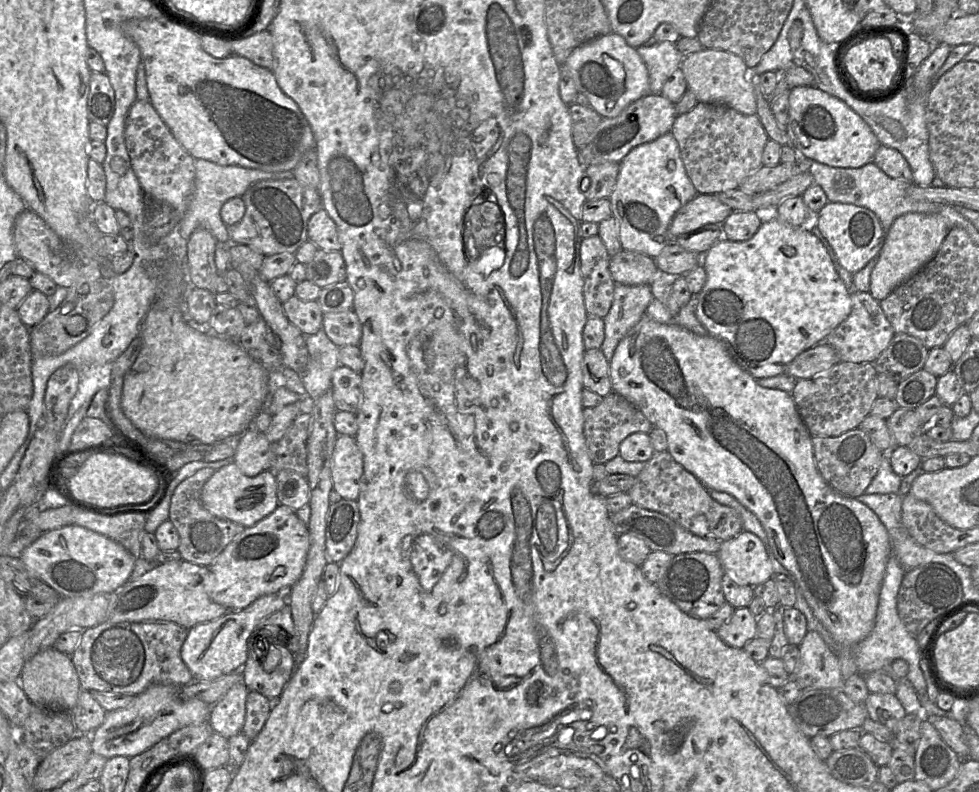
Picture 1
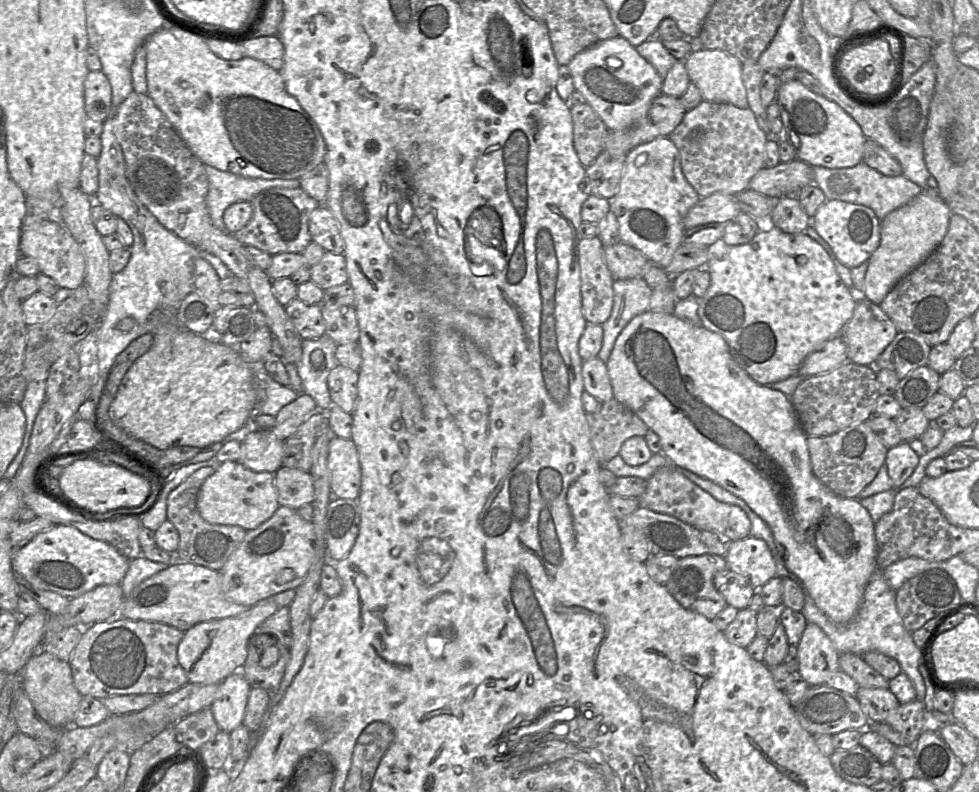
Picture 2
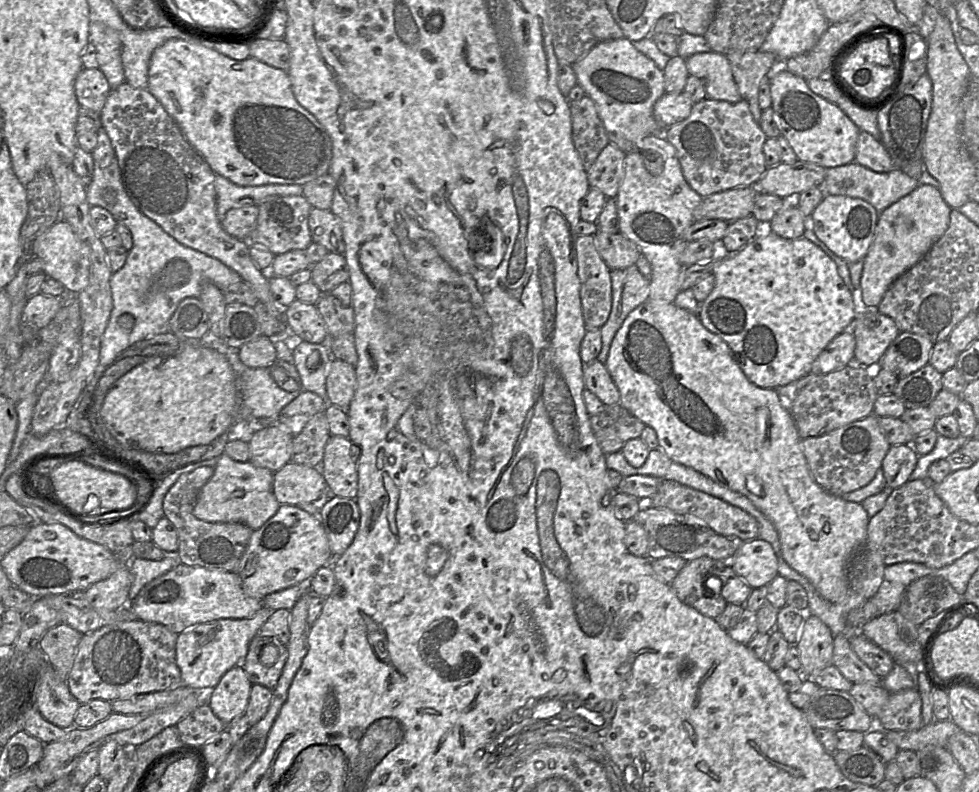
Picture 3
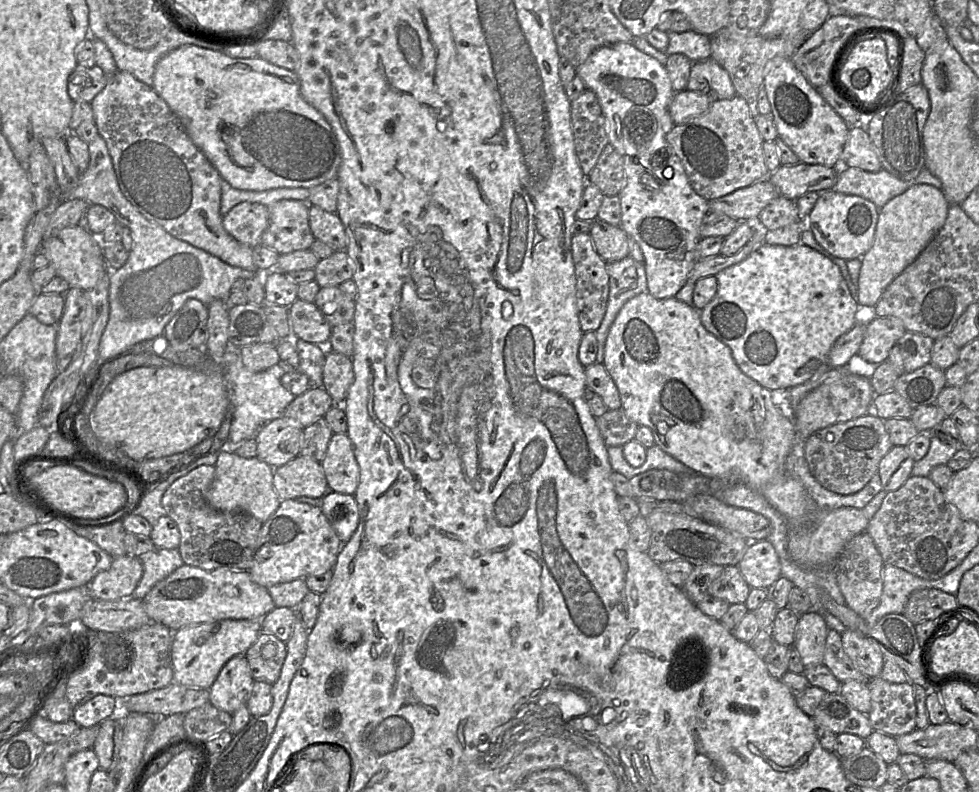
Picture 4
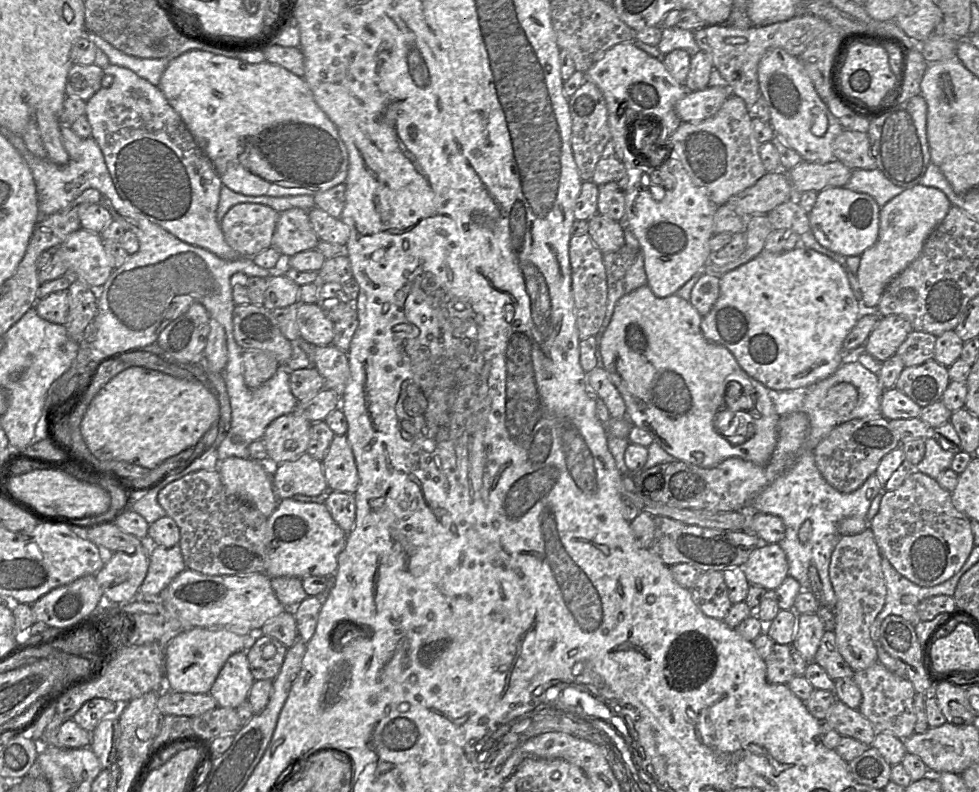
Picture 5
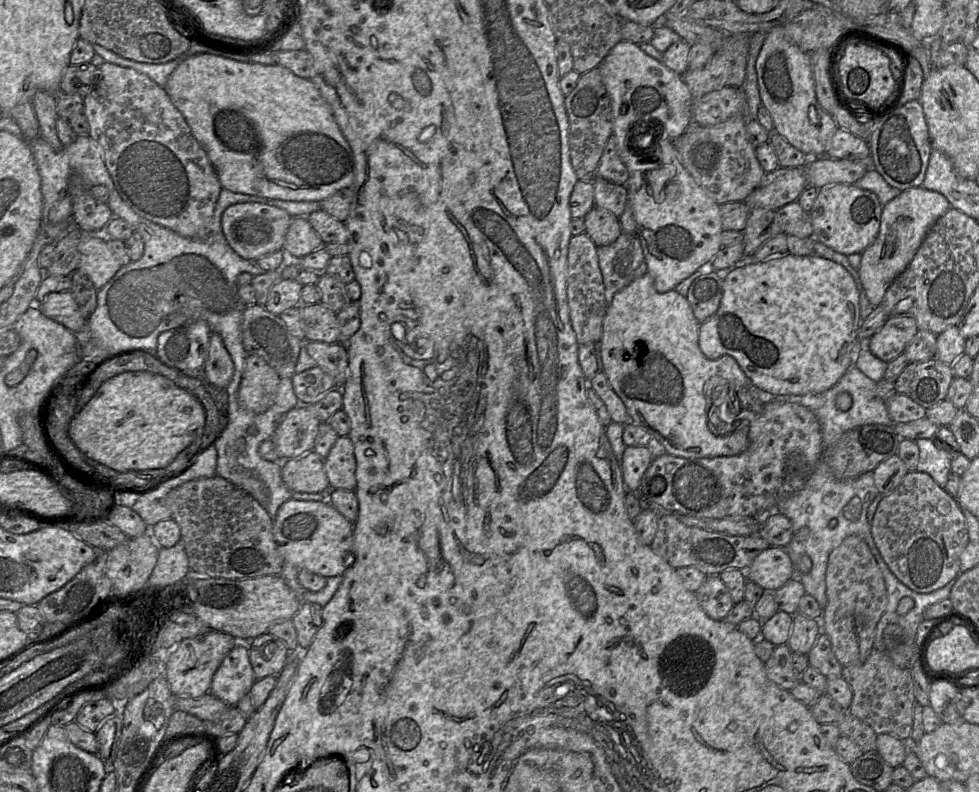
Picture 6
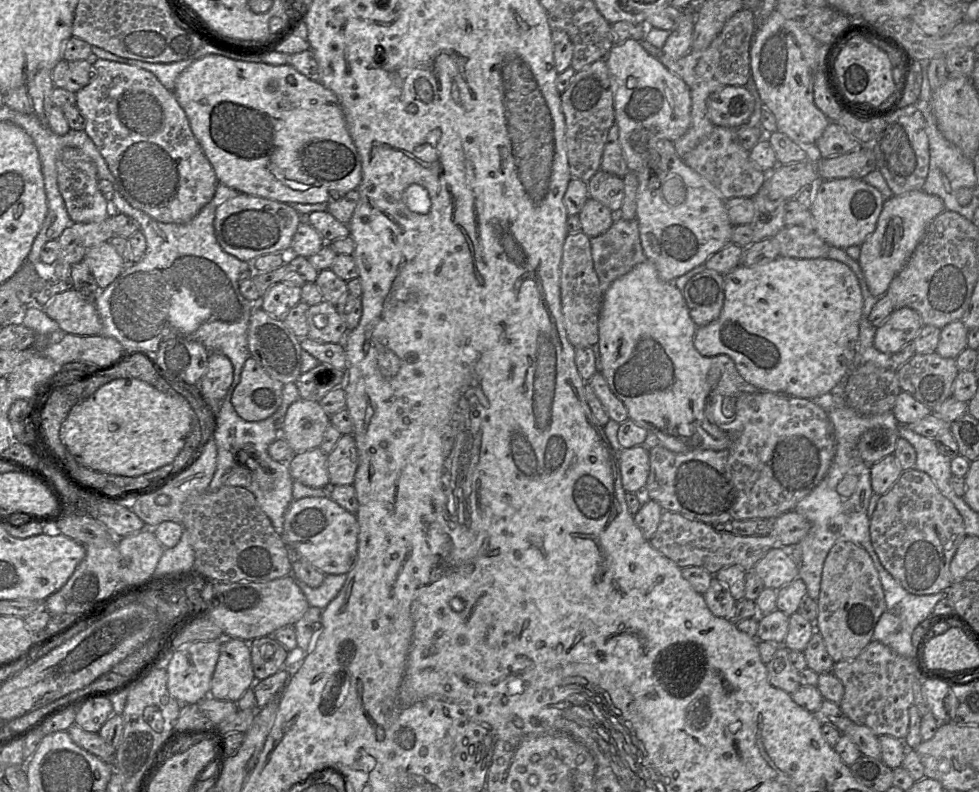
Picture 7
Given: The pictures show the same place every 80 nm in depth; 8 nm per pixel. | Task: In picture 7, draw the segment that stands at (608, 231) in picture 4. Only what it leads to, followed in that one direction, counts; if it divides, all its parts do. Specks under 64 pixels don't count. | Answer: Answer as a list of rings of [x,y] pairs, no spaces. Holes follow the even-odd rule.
[[[589,197],[578,214],[581,231],[589,238],[599,236],[611,227],[617,214]]]

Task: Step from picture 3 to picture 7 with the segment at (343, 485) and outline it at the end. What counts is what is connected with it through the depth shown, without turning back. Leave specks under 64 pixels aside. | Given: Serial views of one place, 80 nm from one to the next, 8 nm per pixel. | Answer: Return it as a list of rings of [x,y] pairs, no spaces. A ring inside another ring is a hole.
[[[352,434],[342,435],[334,449],[327,454],[327,470],[331,485],[353,485],[358,467],[358,449]]]

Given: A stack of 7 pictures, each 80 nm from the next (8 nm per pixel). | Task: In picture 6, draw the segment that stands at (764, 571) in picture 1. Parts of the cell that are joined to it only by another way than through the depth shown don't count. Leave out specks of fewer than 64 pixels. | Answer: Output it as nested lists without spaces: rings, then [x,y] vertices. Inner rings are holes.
[[[769,546],[753,560],[745,575],[764,590],[776,591],[793,579],[796,572],[785,548]]]

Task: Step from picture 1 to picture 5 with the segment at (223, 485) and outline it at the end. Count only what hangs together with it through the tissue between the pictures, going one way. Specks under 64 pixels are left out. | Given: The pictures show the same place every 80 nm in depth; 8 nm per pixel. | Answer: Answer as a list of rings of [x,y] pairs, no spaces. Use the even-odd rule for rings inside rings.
[[[235,456],[223,461],[218,459],[218,472],[227,495],[255,507],[267,518],[274,512],[279,499],[276,496],[272,478],[262,466],[261,460],[243,459]]]

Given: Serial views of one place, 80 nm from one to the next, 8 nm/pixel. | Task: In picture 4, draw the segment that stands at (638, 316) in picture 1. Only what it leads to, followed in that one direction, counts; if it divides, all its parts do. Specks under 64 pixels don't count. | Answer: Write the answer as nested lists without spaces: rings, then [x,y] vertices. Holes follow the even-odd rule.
[[[627,256],[619,261],[605,263],[609,276],[608,304],[603,320],[595,331],[598,343],[596,362],[600,364],[604,362],[605,343],[617,314],[628,300],[647,291],[644,262]]]

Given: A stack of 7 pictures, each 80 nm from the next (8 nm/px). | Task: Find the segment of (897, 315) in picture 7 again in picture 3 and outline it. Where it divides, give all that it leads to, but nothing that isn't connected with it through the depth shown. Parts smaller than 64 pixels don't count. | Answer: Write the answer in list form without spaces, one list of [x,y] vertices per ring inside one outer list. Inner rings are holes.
[[[877,308],[859,311],[851,326],[856,345],[854,358],[866,368],[878,363],[892,341],[901,332],[895,321]]]

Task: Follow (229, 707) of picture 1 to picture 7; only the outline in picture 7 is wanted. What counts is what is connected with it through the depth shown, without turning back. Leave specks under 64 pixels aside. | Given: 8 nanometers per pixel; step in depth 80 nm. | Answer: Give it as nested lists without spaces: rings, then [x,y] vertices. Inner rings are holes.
[[[226,637],[222,639],[209,696],[237,702],[247,689],[252,688],[256,679],[251,663],[250,645],[251,641]]]

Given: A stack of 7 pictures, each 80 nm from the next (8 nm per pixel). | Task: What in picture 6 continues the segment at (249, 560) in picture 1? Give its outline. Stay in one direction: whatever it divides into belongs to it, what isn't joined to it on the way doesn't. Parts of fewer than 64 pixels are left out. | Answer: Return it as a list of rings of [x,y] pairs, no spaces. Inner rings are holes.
[[[293,498],[287,500],[273,519],[273,534],[284,561],[298,569],[306,569],[327,578],[343,575],[355,561],[354,523],[347,520],[331,503]]]

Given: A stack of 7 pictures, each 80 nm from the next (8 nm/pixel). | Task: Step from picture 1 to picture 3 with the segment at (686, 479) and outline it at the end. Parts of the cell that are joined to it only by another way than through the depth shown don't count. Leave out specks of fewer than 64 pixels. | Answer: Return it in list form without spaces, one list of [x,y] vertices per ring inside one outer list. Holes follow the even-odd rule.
[[[663,480],[650,505],[657,508],[668,508],[678,514],[689,514],[703,520],[716,533],[738,542],[750,541],[759,536],[757,520],[739,507],[733,506],[715,496],[695,490],[673,480]]]

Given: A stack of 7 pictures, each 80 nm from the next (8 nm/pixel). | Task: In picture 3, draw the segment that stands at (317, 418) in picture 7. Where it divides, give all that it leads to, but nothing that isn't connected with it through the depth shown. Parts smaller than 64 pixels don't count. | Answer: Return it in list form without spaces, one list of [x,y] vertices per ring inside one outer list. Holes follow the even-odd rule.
[[[278,422],[257,430],[249,441],[249,461],[257,467],[278,471],[291,461],[293,437]]]

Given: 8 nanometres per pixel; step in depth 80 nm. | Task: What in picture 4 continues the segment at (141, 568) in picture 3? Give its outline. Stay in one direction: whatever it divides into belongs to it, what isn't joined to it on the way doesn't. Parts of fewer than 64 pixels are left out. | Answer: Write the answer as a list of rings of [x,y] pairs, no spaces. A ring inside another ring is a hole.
[[[156,548],[138,556],[143,566],[143,575],[131,597],[143,599],[161,580],[168,577],[184,562],[178,549]]]

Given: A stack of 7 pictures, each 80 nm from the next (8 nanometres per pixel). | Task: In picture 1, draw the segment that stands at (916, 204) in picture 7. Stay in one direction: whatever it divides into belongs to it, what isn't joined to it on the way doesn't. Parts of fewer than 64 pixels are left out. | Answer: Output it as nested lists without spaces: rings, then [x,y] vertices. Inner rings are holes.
[[[910,212],[895,219],[870,275],[871,296],[880,302],[919,272],[936,256],[949,230],[945,220],[937,214]]]

